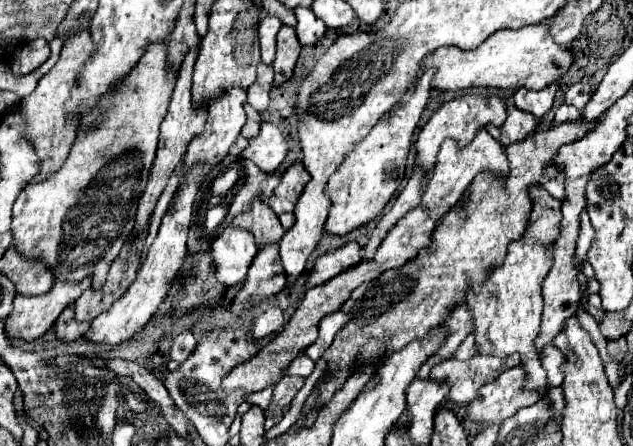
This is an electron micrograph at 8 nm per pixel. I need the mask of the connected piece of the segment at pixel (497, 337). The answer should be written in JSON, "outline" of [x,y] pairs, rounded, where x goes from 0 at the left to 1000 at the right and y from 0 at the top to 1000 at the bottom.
{"outline":[[[874,448],[874,484],[870,480],[855,480],[852,475],[852,484],[845,484],[836,502],[833,502],[833,516],[829,516],[829,525],[820,534],[820,538],[814,538],[814,543],[807,543],[804,552],[801,552],[801,574],[798,574],[798,583],[795,583],[795,592],[788,592],[788,596],[779,596],[776,605],[773,605],[773,614],[769,614],[769,628],[757,641],[757,646],[738,646],[738,686],[741,686],[741,695],[747,700],[747,744],[750,744],[750,767],[757,771],[757,789],[760,794],[785,794],[785,798],[804,798],[804,794],[823,794],[823,816],[833,825],[833,834],[836,834],[836,848],[833,848],[833,857],[829,857],[829,870],[833,874],[852,874],[852,879],[858,879],[858,888],[861,888],[861,879],[864,879],[864,870],[861,870],[861,830],[858,830],[858,821],[855,821],[855,807],[852,807],[852,785],[845,785],[845,776],[842,776],[842,762],[845,762],[845,753],[852,749],[852,726],[855,726],[855,691],[858,691],[858,673],[855,673],[855,632],[858,632],[858,623],[864,619],[864,610],[867,610],[867,601],[870,601],[870,552],[877,552],[877,534],[883,529],[883,493],[886,493],[886,453],[883,457],[877,457],[877,448]]]}

